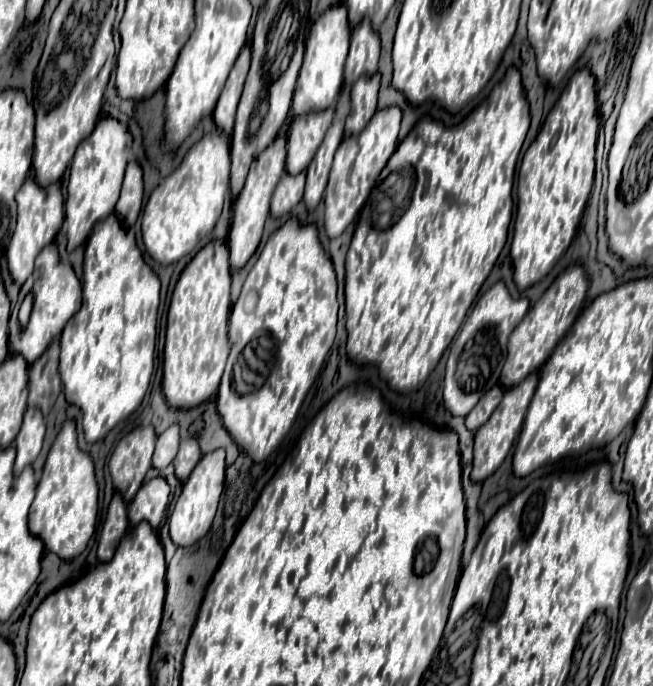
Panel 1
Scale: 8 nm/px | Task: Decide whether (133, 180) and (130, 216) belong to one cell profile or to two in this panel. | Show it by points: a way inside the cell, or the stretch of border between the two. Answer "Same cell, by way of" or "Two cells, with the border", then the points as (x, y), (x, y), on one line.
Same cell, by way of (136, 198)

